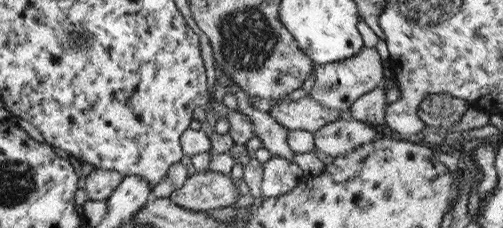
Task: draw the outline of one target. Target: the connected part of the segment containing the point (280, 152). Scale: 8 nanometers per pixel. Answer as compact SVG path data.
M230 83L228 91L236 96L240 112L252 121L255 128L254 137L261 140L263 147L268 149L273 156L293 161L295 153L287 141L288 129L277 123L267 111L250 107L246 92L238 85Z

